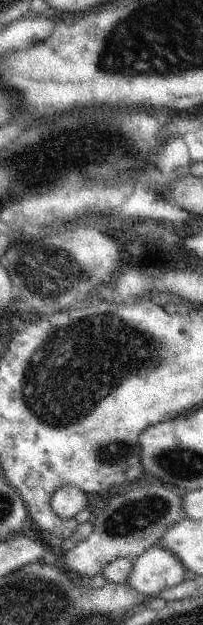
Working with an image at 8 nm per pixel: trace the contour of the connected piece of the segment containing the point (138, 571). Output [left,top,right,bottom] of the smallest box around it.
[126,546,187,597]

